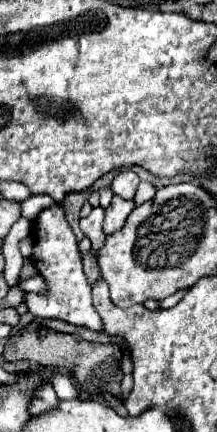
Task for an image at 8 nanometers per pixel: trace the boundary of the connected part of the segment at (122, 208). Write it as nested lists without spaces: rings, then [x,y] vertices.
[[[113,196],[111,206],[105,212],[105,222],[103,222],[103,232],[109,236],[117,230],[123,228],[125,218],[129,216],[129,212],[135,208],[135,204],[131,200],[121,200],[119,196]]]

